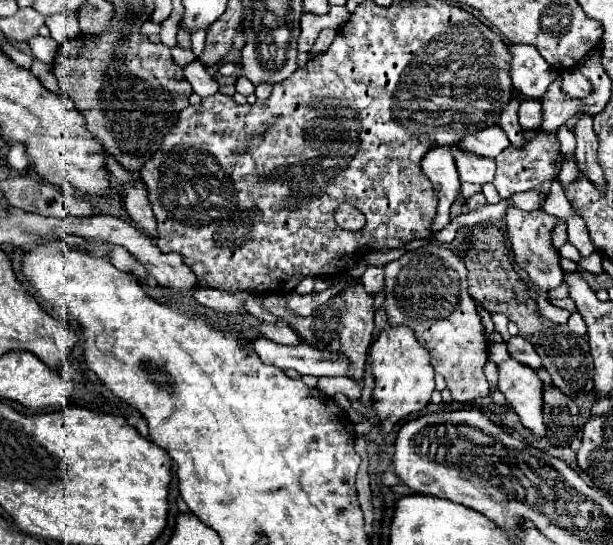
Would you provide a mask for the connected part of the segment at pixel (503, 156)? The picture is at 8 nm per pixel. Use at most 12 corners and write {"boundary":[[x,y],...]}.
{"boundary":[[538,130],[496,156],[502,198],[550,192],[560,142]]}

